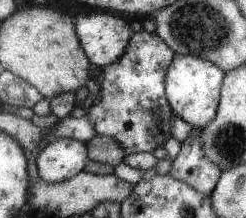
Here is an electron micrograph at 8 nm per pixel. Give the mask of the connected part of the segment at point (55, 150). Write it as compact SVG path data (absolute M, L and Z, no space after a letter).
M56 138L36 160L39 176L48 183L62 183L82 173L89 162L88 144L70 138Z

